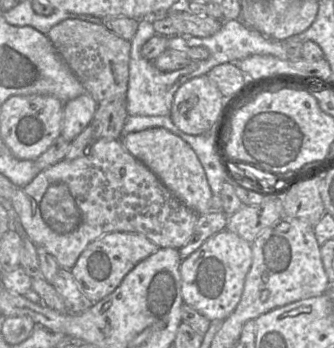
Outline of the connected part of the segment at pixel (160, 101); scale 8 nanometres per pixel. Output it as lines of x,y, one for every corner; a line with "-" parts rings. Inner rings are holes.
139,19
138,29
131,39
131,51
129,60
129,79
126,91
127,112
129,115
141,115
141,116
169,116
173,98
178,88
187,82
188,80
206,75
213,67
222,63
238,63
242,60
242,49
233,48
229,49
229,52
225,52
224,55
218,55
213,49
202,42
197,42
193,39
193,36
187,36
187,44
190,47
202,46
208,49
210,55
206,60
192,60
186,67
174,70
171,72
162,72
156,68
153,61
149,61
142,57
141,48
144,43
156,34
153,24
145,19

